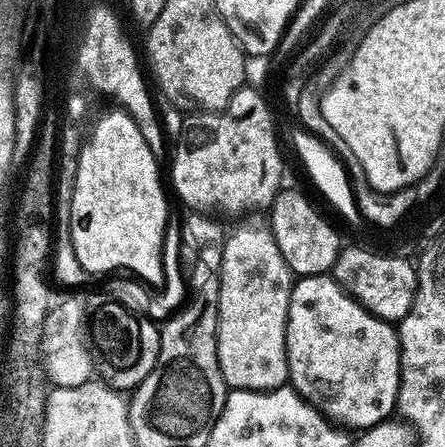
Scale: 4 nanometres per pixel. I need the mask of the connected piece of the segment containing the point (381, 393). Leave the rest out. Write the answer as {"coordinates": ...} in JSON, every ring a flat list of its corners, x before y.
{"coordinates":[[330,275,301,276,292,283,287,315,289,384,324,416,349,430,366,430,388,419,397,408,400,363,398,331,362,308]]}

